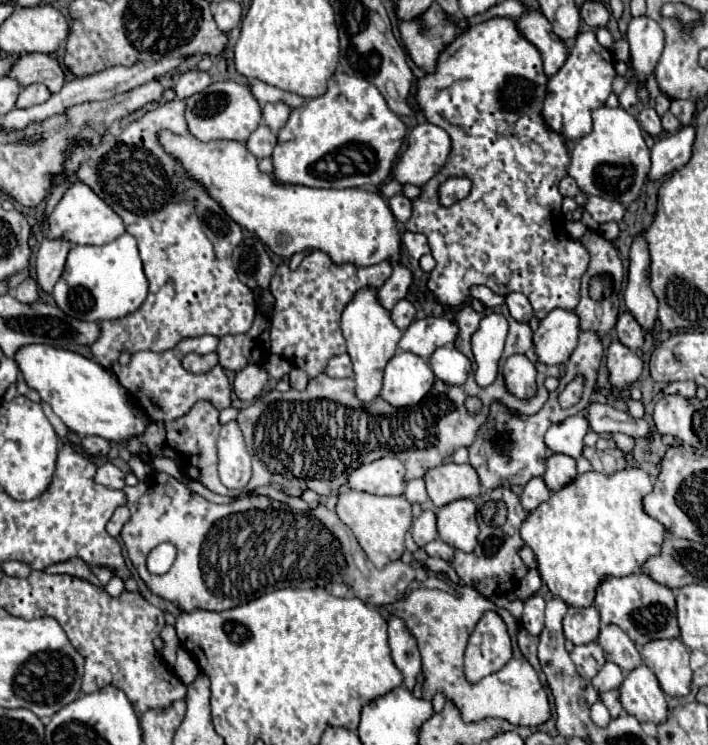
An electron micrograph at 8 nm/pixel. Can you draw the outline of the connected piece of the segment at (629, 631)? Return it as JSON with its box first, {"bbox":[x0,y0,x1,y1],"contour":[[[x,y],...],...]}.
{"bbox":[594,573,680,647],"contour":[[[634,573],[628,577],[606,577],[594,601],[602,623],[618,625],[638,647],[652,639],[674,639],[680,635],[676,623],[676,595],[670,587],[664,587],[650,579],[646,573]]]}

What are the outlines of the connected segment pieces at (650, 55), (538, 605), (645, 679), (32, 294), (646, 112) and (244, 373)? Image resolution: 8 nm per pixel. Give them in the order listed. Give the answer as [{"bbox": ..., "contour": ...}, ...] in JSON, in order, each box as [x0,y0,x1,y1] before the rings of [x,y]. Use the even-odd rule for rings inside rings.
[{"bbox":[626,17,664,81],"contour":[[[648,17],[634,19],[628,25],[626,39],[630,43],[630,63],[636,75],[636,81],[646,81],[646,77],[654,71],[662,47],[664,47],[664,33],[658,23],[652,23]]]},{"bbox":[522,595,544,635],"contour":[[[532,595],[524,603],[524,613],[522,613],[522,625],[530,635],[540,635],[544,629],[544,599],[540,595]]]},{"bbox":[620,665,668,725],"contour":[[[640,665],[626,675],[620,685],[620,701],[622,707],[640,723],[652,721],[658,725],[664,723],[668,715],[664,691],[660,689],[656,675],[646,665]]]},{"bbox":[14,277,40,303],"contour":[[[30,277],[26,281],[22,281],[18,287],[16,287],[16,293],[14,293],[16,299],[20,299],[20,303],[34,303],[40,299],[40,289],[38,289],[38,283]]]},{"bbox":[638,107,662,135],"contour":[[[642,107],[638,113],[638,123],[642,125],[642,129],[650,135],[658,135],[662,133],[662,125],[660,125],[660,117],[656,115],[656,111],[652,107]]]},{"bbox":[234,365,268,401],"contour":[[[248,365],[246,369],[236,373],[234,379],[234,393],[240,401],[252,401],[260,395],[264,383],[268,379],[268,373],[262,365]]]}]

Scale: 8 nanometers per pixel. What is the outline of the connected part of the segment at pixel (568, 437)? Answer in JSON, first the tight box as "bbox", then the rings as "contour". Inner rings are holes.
{"bbox":[544,415,588,459],"contour":[[[574,415],[564,419],[564,423],[552,425],[544,437],[546,447],[552,453],[562,453],[568,455],[572,459],[580,459],[582,457],[582,439],[588,433],[588,421],[584,415]]]}

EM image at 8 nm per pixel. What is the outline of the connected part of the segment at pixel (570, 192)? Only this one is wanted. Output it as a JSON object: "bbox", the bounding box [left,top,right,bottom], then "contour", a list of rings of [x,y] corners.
{"bbox":[560,177,578,197],"contour":[[[564,177],[560,181],[560,193],[562,193],[562,197],[576,197],[576,193],[578,193],[576,181],[572,177]]]}

